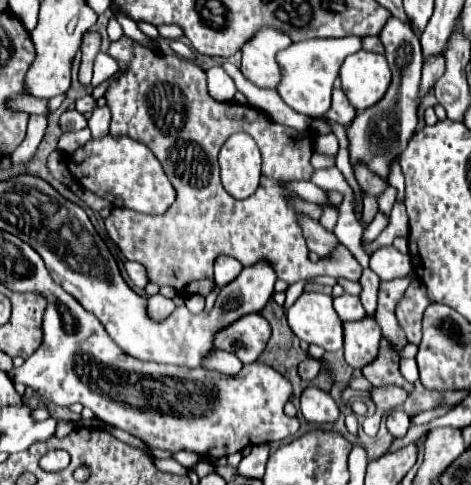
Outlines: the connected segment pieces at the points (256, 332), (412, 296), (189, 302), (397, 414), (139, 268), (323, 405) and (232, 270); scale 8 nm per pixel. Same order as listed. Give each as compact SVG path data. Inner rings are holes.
M250 313L239 323L221 331L215 339L217 349L235 353L243 363L255 363L271 339L271 325L261 313Z
M415 279L405 291L405 301L401 301L397 307L397 321L405 331L407 343L417 345L421 341L421 319L425 309L427 309L427 291L423 283Z
M185 295L185 305L191 313L201 313L205 307L205 297L201 295Z
M393 409L389 415L387 415L387 431L393 435L393 439L403 439L409 431L409 415L403 411L403 409Z
M127 261L127 263L125 263L125 269L127 269L127 275L129 275L129 279L133 281L133 285L135 285L137 289L143 289L143 287L147 285L149 275L147 275L147 269L145 269L141 263Z
M309 385L301 395L301 413L309 423L329 423L337 421L339 407L321 387Z
M229 255L215 259L215 284L222 288L233 281L241 272L241 263Z

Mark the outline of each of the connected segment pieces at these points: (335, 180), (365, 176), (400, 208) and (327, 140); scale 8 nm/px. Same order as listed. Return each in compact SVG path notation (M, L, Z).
M337 167L313 171L309 181L315 183L317 187L321 187L321 189L335 189L335 191L339 191L343 195L341 207L353 207L353 189L349 187L349 183L345 181L343 173Z
M363 163L354 165L353 173L355 173L357 183L363 189L363 219L365 219L365 223L371 223L371 219L379 211L377 199L389 187L389 183L385 179L381 179L377 173L369 171L369 167Z
M395 203L395 207L391 209L391 223L383 229L383 233L371 241L371 243L363 243L363 251L367 255L375 253L375 249L381 249L381 247L389 247L393 243L395 237L399 235L407 235L409 233L409 225L407 225L407 211L405 211L405 205L403 203Z
M335 133L319 135L319 139L315 139L315 151L319 151L319 153L335 155L337 149L339 149L339 145L337 145L337 137L335 137Z

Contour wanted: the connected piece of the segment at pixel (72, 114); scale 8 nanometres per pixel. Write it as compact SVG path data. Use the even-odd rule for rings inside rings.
M73 109L73 111L65 111L65 113L61 115L59 123L61 123L61 129L63 129L63 131L77 131L77 129L87 127L85 115L79 113L79 111L75 111L75 109Z

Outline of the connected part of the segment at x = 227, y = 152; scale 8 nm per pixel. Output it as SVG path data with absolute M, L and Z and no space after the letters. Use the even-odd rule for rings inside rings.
M247 133L231 135L221 153L221 181L229 195L245 199L255 193L261 175L261 155L257 143Z

